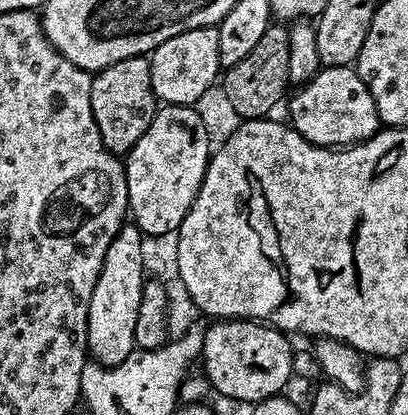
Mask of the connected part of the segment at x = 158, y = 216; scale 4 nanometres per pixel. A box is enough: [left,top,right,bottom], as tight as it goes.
[124,104,211,235]

